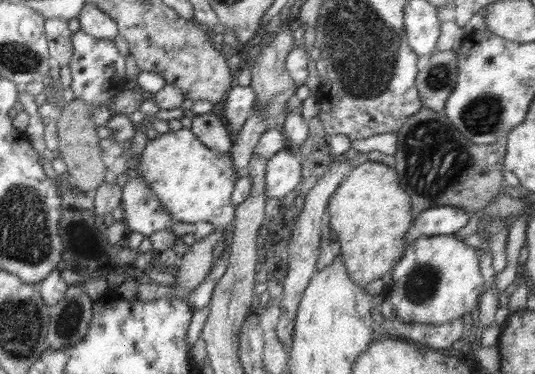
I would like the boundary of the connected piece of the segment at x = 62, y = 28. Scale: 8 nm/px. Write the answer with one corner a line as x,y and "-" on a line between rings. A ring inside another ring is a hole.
45,19
45,21
44,30
46,30
50,56
60,67
69,66
74,46
72,46
73,33
68,29
68,23
60,19

